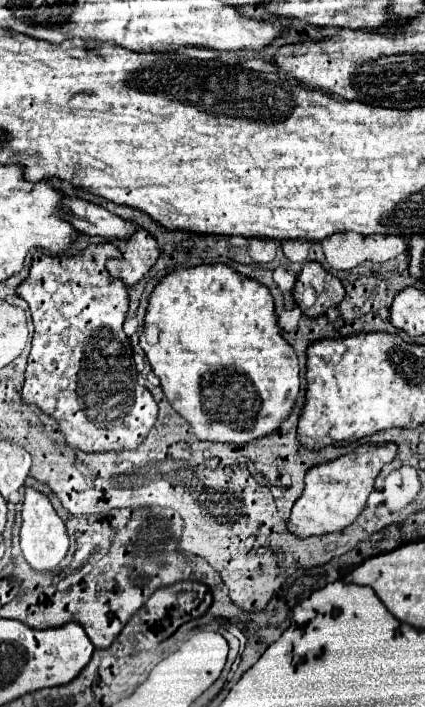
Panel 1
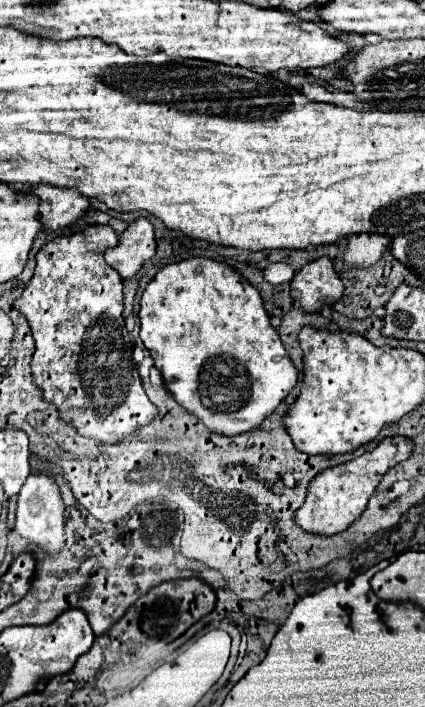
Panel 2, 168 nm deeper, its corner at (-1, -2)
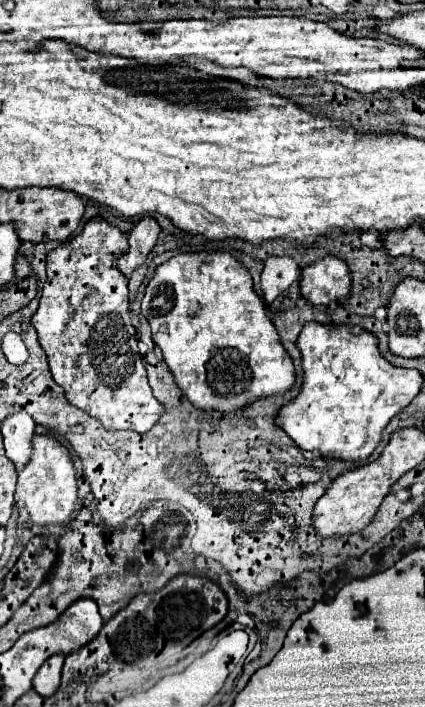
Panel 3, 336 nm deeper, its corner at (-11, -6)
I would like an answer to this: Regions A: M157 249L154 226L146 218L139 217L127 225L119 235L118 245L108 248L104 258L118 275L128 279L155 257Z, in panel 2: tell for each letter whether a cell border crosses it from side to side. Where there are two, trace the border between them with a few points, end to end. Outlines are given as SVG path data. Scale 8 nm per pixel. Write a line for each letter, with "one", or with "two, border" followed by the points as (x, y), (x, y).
A: one

